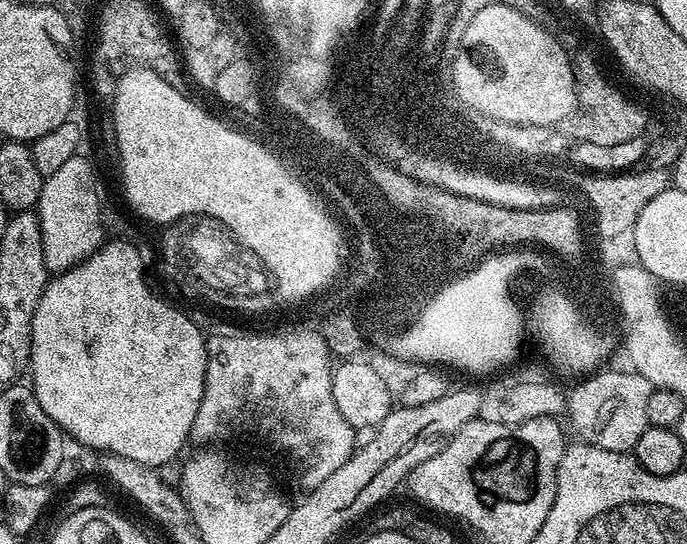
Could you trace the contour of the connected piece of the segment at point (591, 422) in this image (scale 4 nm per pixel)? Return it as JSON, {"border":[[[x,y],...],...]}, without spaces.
{"border":[[[601,370],[593,376],[581,379],[571,385],[572,393],[568,396],[568,424],[576,431],[575,439],[585,444],[593,444],[602,450],[631,453],[638,438],[650,426],[646,418],[646,401],[650,399],[653,386],[642,374],[633,370],[626,372],[608,372]]]}

